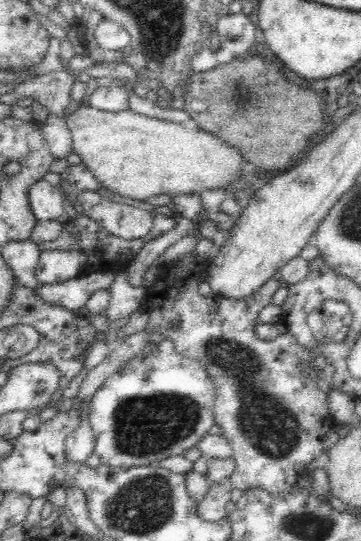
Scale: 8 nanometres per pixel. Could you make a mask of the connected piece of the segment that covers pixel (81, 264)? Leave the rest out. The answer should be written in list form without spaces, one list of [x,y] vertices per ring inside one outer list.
[[[80,212],[75,225],[82,232],[78,251],[71,253],[65,250],[47,251],[44,248],[40,248],[39,260],[34,275],[41,285],[63,282],[95,271],[117,271],[119,273],[128,265],[134,252],[137,252],[144,243],[143,239],[125,240],[115,236],[100,227],[97,221],[89,220],[82,212]]]

